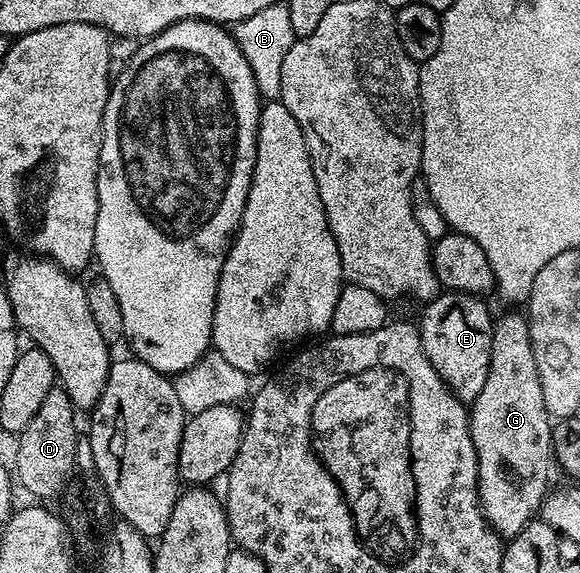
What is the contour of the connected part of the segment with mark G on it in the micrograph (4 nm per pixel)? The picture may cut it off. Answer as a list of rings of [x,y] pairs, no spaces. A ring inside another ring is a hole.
[[[508,309],[504,316],[492,324],[490,347],[490,373],[482,393],[470,404],[468,424],[478,457],[478,481],[480,482],[480,508],[488,523],[501,537],[518,534],[526,524],[537,518],[549,494],[548,470],[554,467],[552,453],[552,428],[546,401],[542,401],[542,381],[538,377],[538,364],[534,361],[534,345],[530,341],[530,325],[527,314]]]

